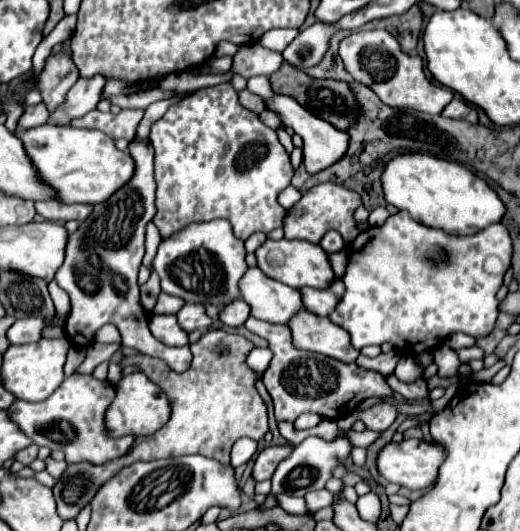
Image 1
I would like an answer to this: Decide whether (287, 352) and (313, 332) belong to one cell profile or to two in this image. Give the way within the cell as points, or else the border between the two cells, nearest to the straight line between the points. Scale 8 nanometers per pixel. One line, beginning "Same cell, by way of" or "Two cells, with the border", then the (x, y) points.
Two cells, with the border (288, 325), (292, 331), (292, 338), (296, 348), (324, 354), (324, 356), (335, 358), (346, 364), (356, 363)

